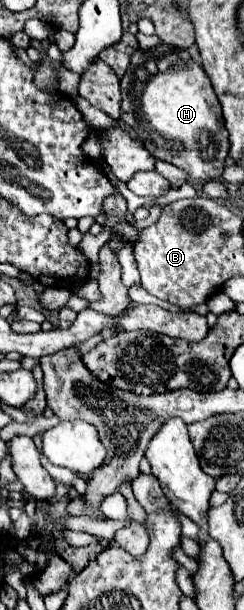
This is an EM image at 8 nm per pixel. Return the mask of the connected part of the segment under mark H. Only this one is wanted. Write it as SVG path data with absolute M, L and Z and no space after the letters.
M160 43L148 51L136 51L132 55L130 67L120 79L122 89L122 123L134 129L134 135L142 145L160 161L168 161L190 175L190 183L220 179L228 155L228 131L222 121L220 101L202 69L202 65L190 55L188 49Z

